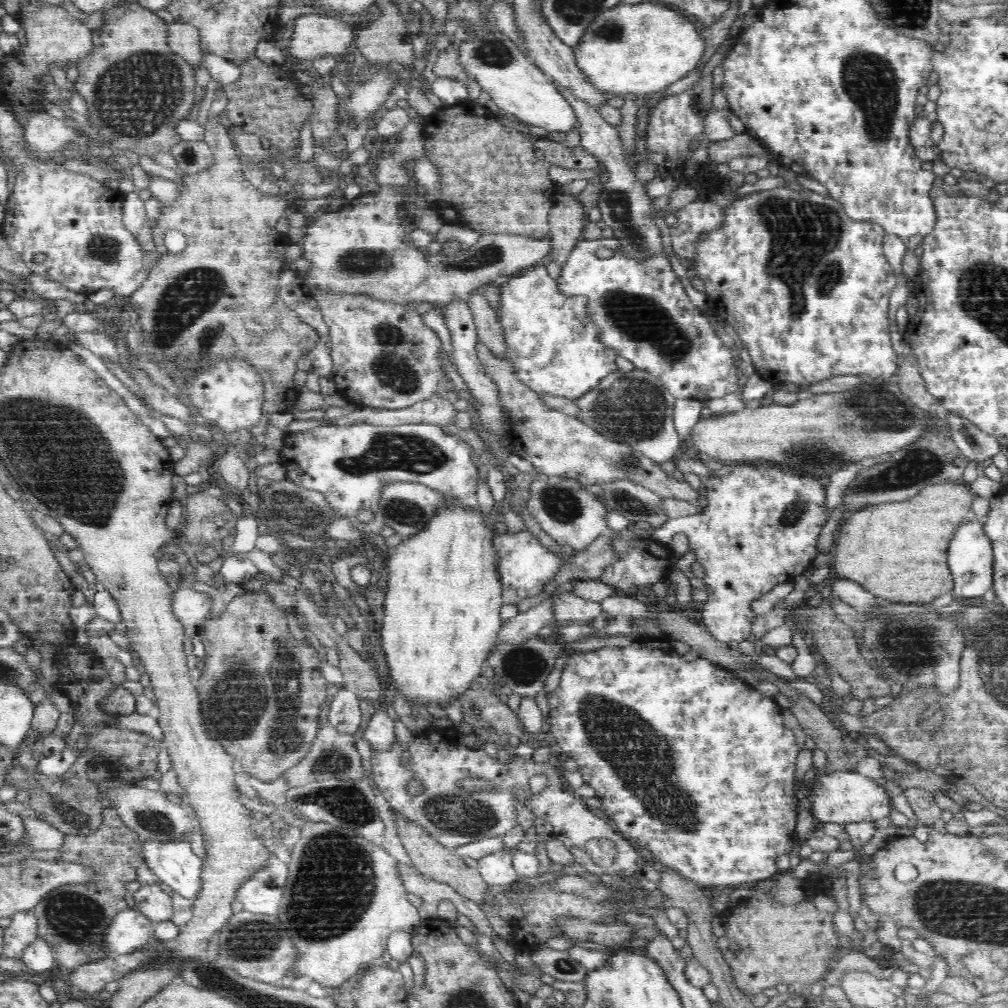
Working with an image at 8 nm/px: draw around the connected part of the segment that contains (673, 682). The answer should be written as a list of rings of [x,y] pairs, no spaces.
[[[648,638],[648,639],[637,639],[629,646],[624,647],[602,647],[594,651],[580,651],[576,652],[573,655],[570,655],[566,661],[566,666],[562,672],[562,677],[559,683],[559,686],[553,690],[548,695],[549,700],[549,716],[547,719],[546,732],[548,736],[556,738],[555,749],[561,752],[566,752],[570,758],[576,760],[579,771],[581,772],[583,779],[585,780],[590,787],[596,790],[596,798],[602,802],[602,808],[606,812],[606,816],[610,816],[618,828],[618,832],[624,832],[628,834],[626,838],[634,840],[634,844],[638,846],[646,846],[652,854],[654,854],[657,861],[659,861],[662,866],[670,867],[674,869],[680,877],[692,881],[694,885],[702,886],[734,886],[734,884],[742,884],[742,882],[754,882],[754,880],[764,881],[764,878],[771,879],[778,876],[781,872],[777,868],[777,858],[781,854],[786,854],[789,856],[794,856],[796,851],[795,845],[798,842],[796,836],[796,820],[798,820],[798,804],[800,799],[796,799],[796,763],[797,756],[799,755],[800,747],[796,745],[794,738],[794,733],[792,730],[788,729],[784,725],[784,720],[782,719],[782,709],[778,706],[774,698],[766,697],[756,691],[755,688],[746,684],[736,677],[732,671],[721,669],[712,664],[712,661],[706,660],[705,658],[699,657],[694,660],[694,662],[684,662],[680,658],[680,654],[674,650],[674,647],[670,646],[668,638]]]

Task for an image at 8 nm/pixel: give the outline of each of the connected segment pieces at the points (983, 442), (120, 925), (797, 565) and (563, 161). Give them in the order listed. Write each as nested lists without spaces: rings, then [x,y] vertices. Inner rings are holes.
[[[945,412],[947,424],[950,425],[951,438],[956,447],[968,461],[985,461],[993,459],[1000,452],[1001,445],[994,437],[986,435],[977,425],[962,416]]]
[[[134,907],[122,910],[110,923],[106,944],[103,944],[106,954],[130,954],[147,946],[153,936],[152,920]]]
[[[752,464],[737,465],[730,474],[721,477],[707,476],[703,479],[703,490],[707,502],[705,508],[696,514],[683,518],[669,518],[659,528],[649,533],[635,525],[630,526],[631,532],[644,540],[668,544],[679,533],[686,534],[690,540],[688,551],[696,554],[696,563],[704,566],[704,584],[708,586],[708,600],[704,602],[704,626],[707,631],[724,643],[742,642],[752,639],[750,626],[756,614],[750,610],[750,604],[764,594],[768,594],[776,584],[793,582],[796,576],[802,576],[812,565],[812,560],[818,552],[818,538],[824,524],[828,521],[826,508],[826,490],[823,481],[812,475],[779,469],[778,466],[758,468]]]
[[[536,138],[533,147],[542,150],[546,162],[570,170],[590,170],[597,168],[600,160],[586,152],[581,144],[568,146],[565,142],[555,142],[548,138]]]

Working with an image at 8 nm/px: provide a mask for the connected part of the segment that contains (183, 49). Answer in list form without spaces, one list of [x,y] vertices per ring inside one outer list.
[[[177,22],[168,28],[169,48],[180,57],[184,58],[194,69],[200,68],[204,54],[200,48],[200,35],[198,27]]]

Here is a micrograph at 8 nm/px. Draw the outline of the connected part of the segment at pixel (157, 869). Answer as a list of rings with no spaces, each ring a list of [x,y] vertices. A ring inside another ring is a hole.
[[[190,834],[182,836],[182,838],[176,838],[176,840],[170,840],[170,842],[142,839],[140,858],[162,883],[168,884],[174,892],[184,897],[184,899],[194,902],[201,894],[203,888],[202,860],[190,847]]]

